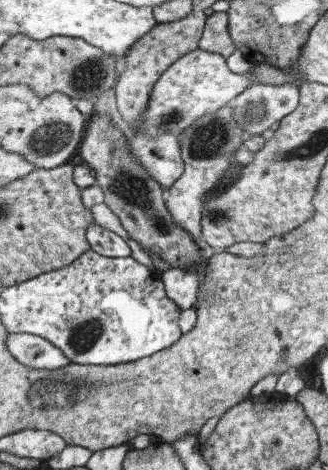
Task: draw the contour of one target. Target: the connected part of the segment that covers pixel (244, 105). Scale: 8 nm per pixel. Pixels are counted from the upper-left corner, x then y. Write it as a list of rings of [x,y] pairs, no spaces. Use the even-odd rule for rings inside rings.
[[[251,83],[231,103],[234,121],[250,136],[267,130],[273,122],[279,122],[295,110],[298,86],[291,83]]]

